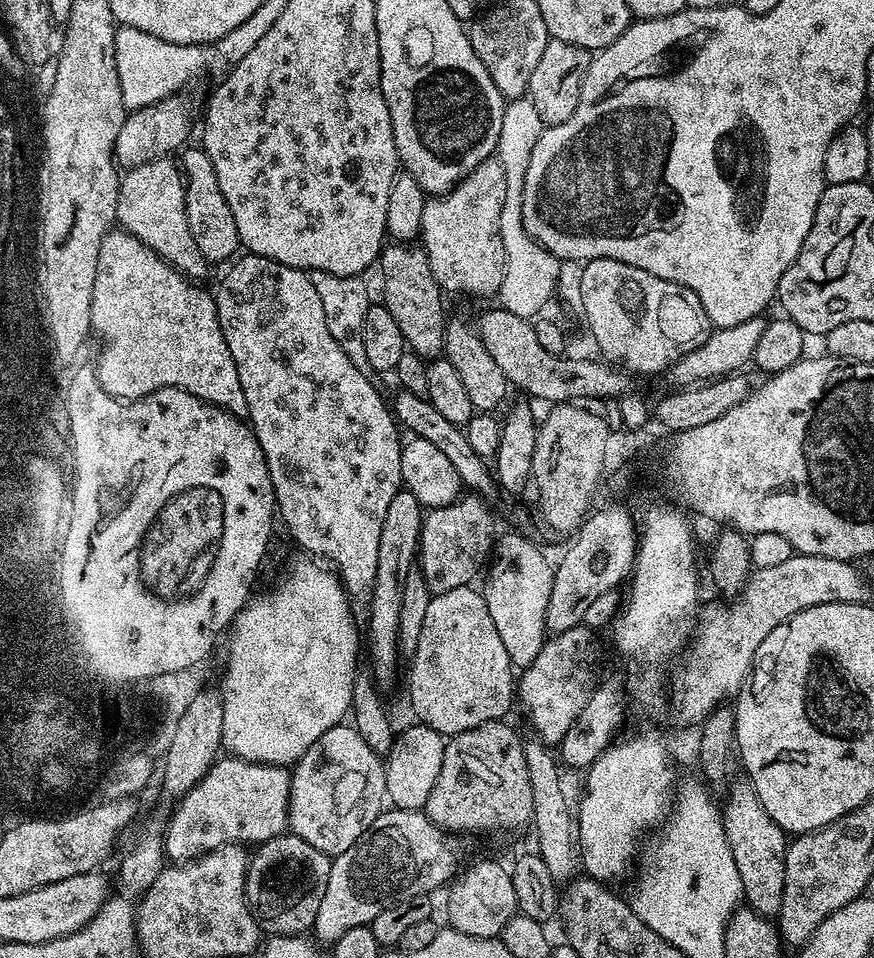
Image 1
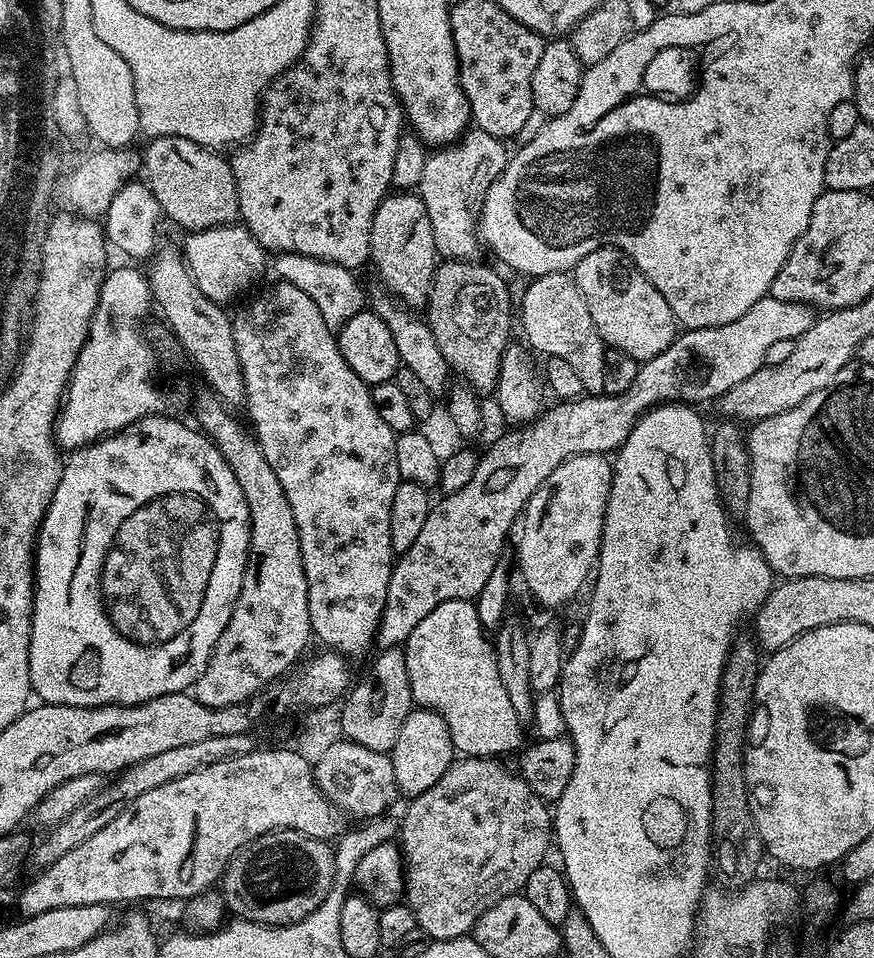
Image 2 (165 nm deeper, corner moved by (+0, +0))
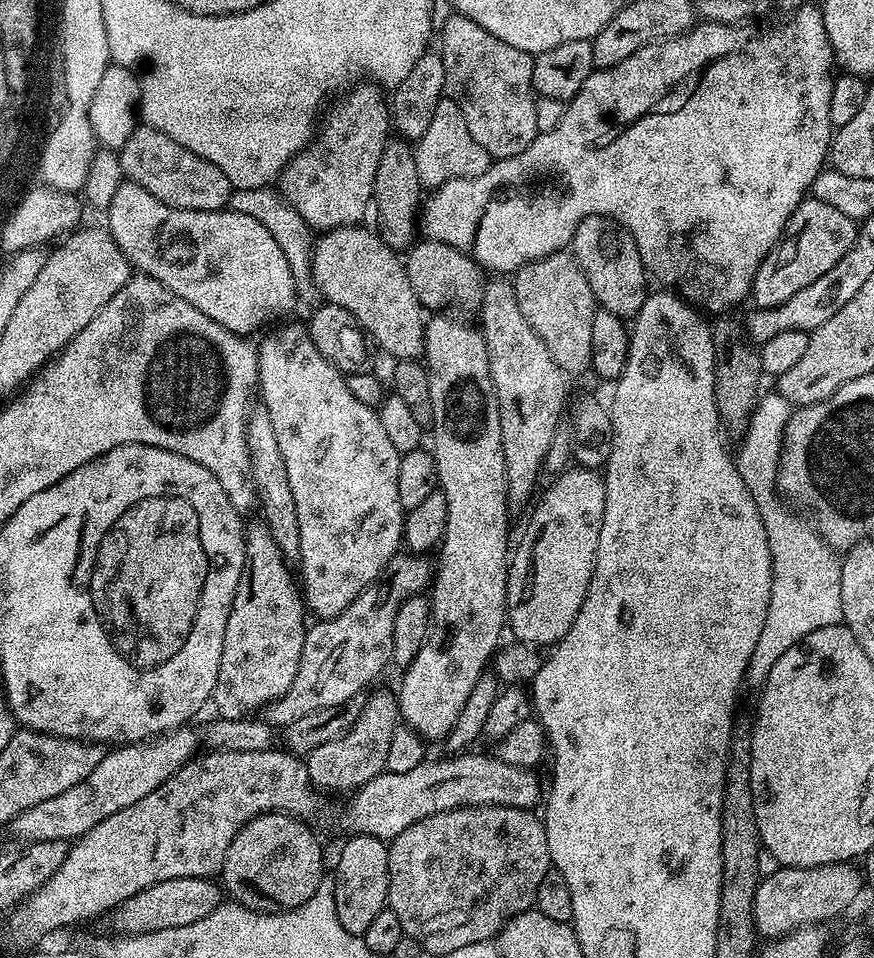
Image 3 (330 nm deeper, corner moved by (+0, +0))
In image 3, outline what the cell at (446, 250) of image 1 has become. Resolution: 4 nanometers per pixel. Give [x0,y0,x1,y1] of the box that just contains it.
[414,98,490,190]

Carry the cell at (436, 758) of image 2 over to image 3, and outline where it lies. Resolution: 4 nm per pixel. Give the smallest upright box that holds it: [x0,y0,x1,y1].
[398,314,510,742]

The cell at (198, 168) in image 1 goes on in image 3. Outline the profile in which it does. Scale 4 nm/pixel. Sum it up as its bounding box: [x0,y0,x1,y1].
[118,126,234,212]

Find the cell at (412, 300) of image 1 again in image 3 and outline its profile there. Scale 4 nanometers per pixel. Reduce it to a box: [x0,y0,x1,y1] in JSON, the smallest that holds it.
[372,138,422,250]

